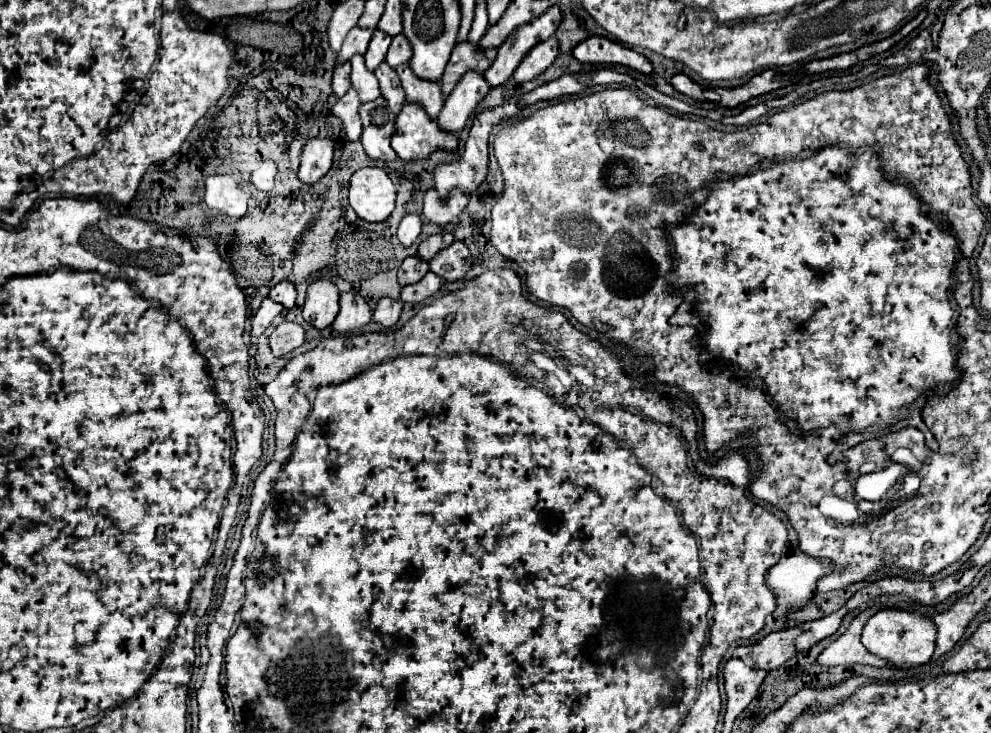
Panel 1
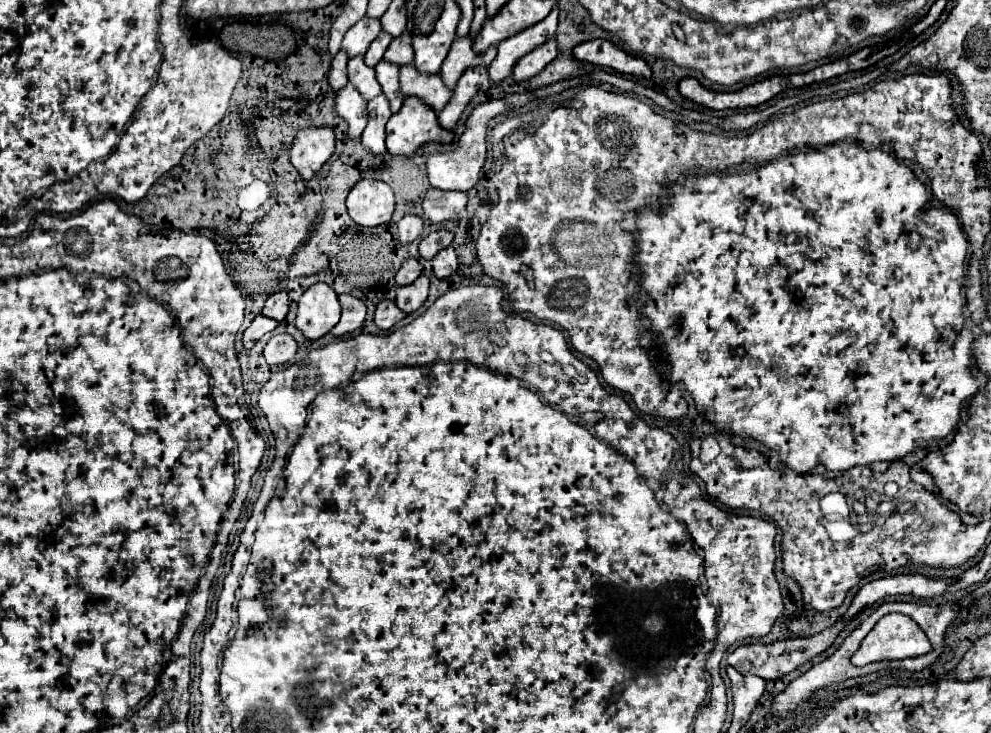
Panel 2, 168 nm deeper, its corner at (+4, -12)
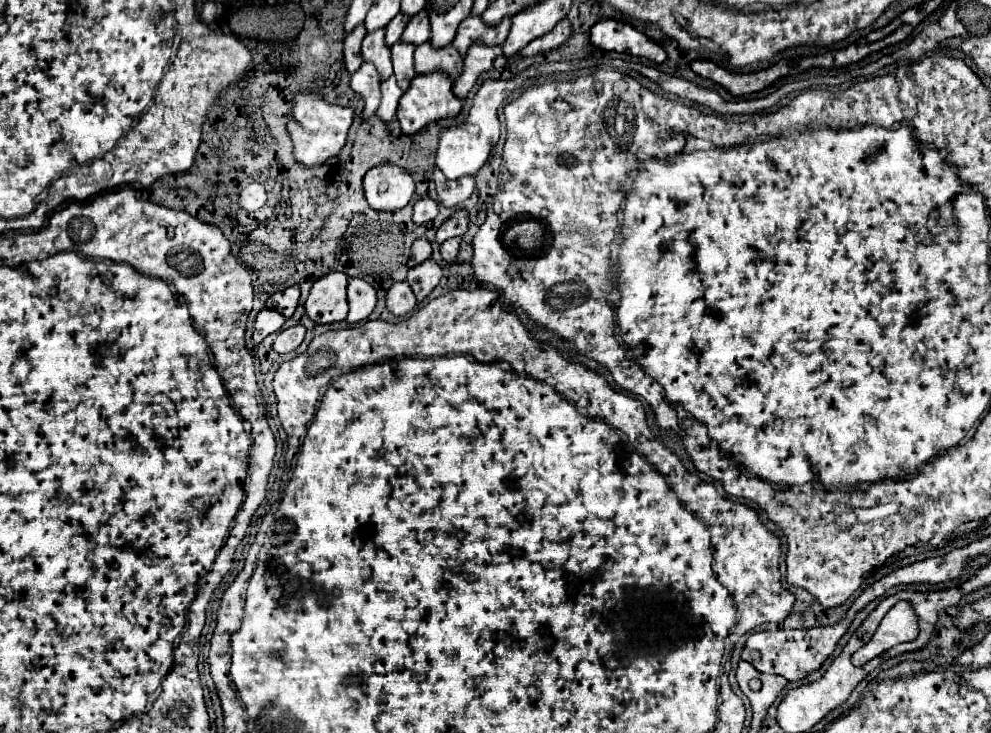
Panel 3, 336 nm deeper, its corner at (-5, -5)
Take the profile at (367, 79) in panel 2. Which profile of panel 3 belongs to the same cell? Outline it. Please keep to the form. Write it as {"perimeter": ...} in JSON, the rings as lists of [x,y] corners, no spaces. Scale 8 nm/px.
{"perimeter":[[[378,29],[374,33],[368,33],[362,41],[362,57],[368,63],[374,63],[380,79],[388,79],[392,75],[392,59],[390,59],[390,47],[384,41],[384,29]]]}

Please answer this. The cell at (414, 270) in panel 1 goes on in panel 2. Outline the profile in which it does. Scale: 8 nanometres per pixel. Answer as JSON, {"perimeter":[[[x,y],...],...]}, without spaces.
{"perimeter":[[[409,258],[403,262],[401,270],[395,274],[395,282],[397,286],[409,286],[421,276],[421,272],[423,272],[423,266],[415,258]]]}

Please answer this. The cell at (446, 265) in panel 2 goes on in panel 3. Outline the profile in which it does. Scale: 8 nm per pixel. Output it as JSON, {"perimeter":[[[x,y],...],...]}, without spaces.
{"perimeter":[[[452,237],[452,239],[448,239],[448,241],[444,241],[444,243],[440,245],[442,259],[444,259],[444,261],[448,261],[448,263],[456,261],[458,251],[460,251],[460,237]]]}

